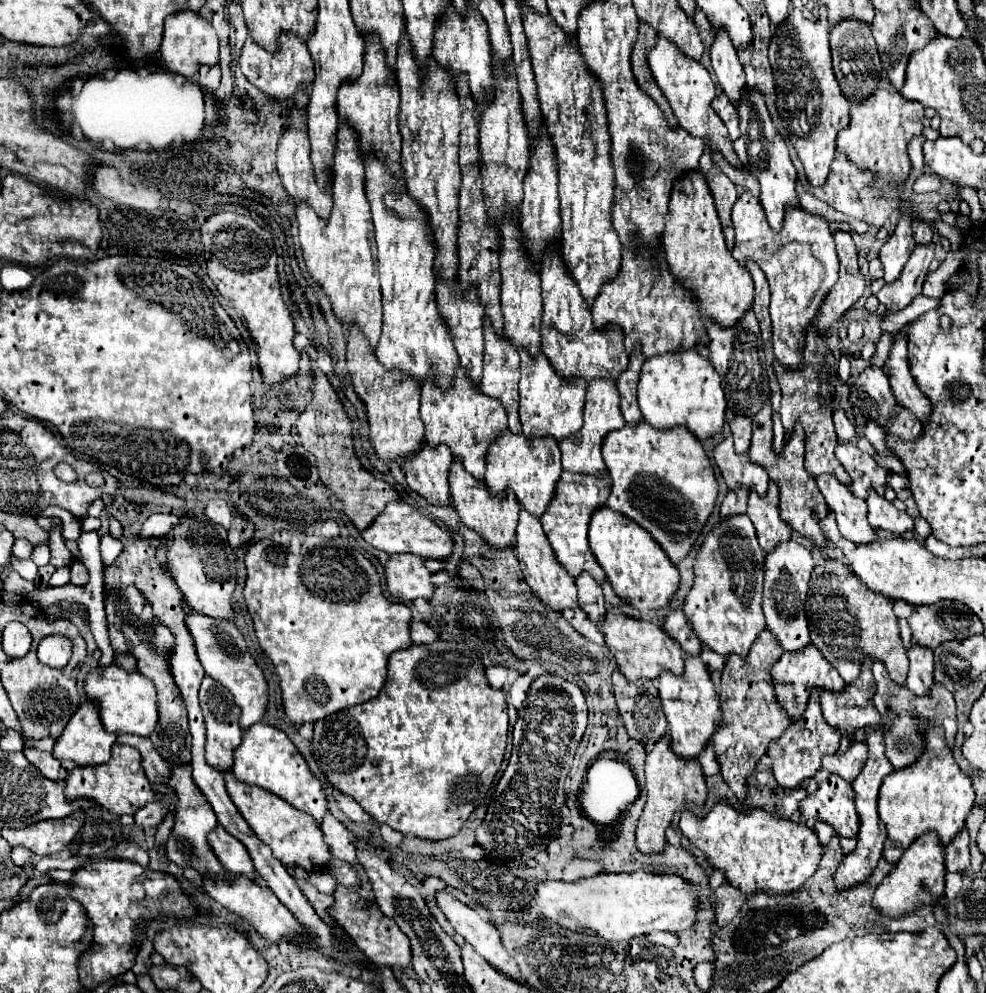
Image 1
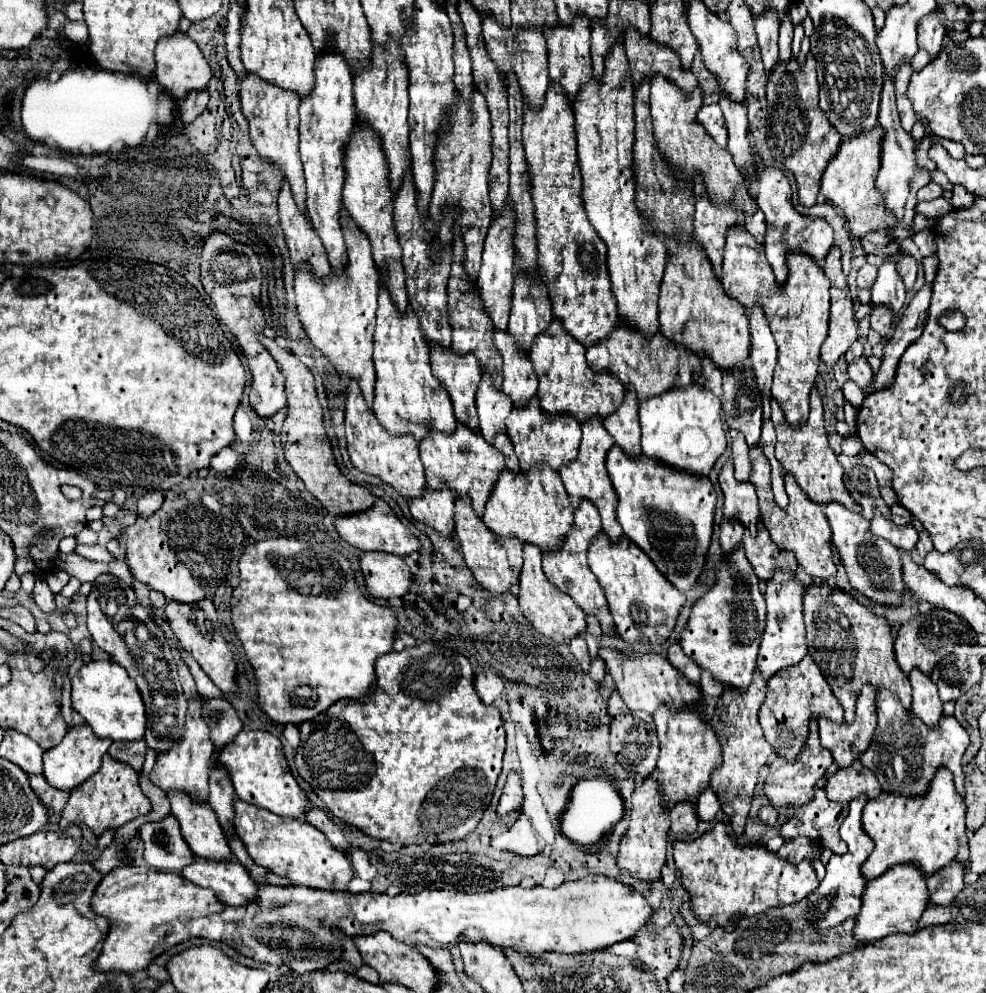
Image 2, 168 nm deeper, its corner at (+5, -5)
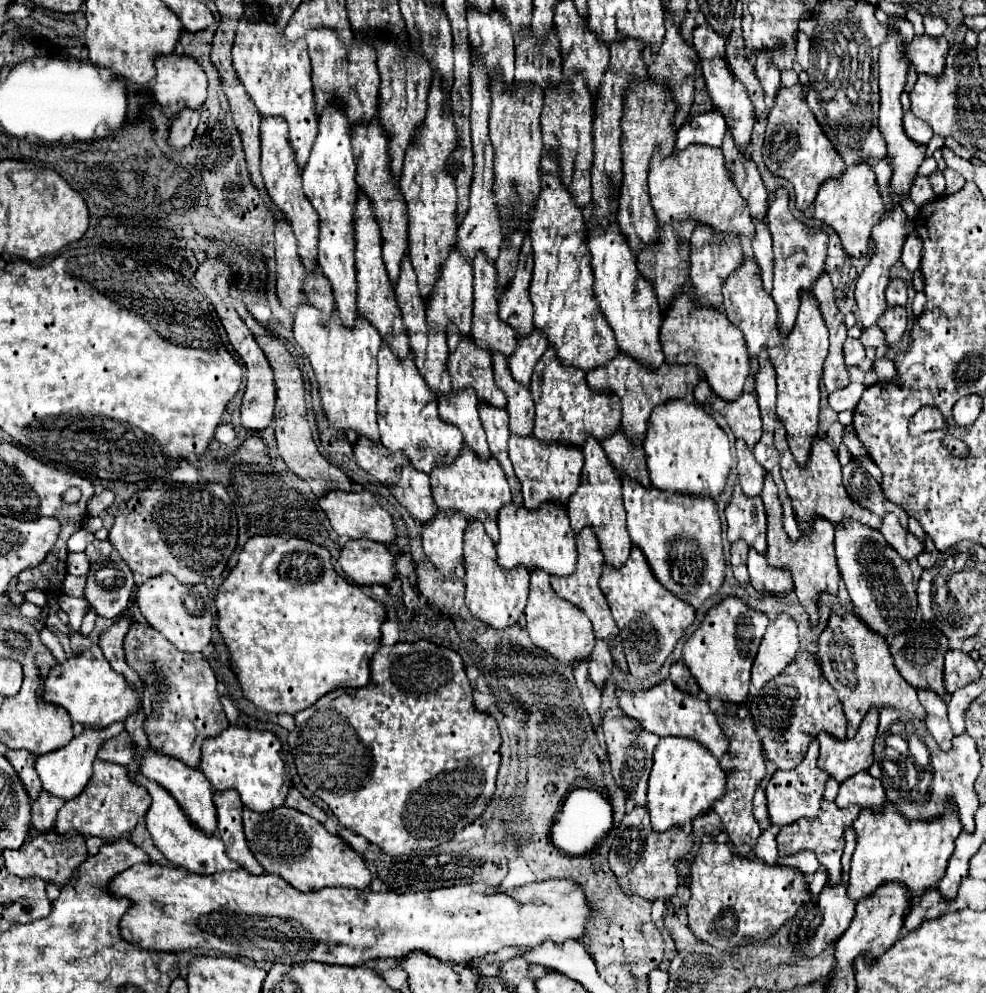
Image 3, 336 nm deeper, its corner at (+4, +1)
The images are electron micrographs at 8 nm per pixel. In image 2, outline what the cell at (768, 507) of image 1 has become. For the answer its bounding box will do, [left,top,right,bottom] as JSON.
[743,524,781,582]

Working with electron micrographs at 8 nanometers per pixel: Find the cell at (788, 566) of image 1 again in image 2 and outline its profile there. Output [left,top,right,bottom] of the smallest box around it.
[757,570,807,680]

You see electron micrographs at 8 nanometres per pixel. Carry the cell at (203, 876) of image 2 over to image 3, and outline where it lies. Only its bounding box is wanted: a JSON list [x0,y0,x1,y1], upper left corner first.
[130,774,240,874]

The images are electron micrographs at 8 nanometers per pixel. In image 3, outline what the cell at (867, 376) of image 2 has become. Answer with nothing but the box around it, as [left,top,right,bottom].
[844,338,866,366]

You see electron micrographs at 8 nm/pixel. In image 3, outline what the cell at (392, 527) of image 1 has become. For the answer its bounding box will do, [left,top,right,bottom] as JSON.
[320,490,398,544]

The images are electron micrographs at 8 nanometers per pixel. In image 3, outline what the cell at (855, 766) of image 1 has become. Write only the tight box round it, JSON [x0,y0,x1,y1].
[836,770,886,810]

